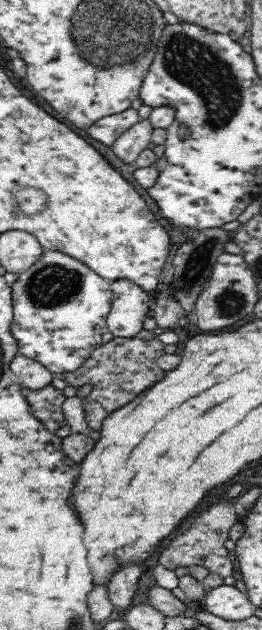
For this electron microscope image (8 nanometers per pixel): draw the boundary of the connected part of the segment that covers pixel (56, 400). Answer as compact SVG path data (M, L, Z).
M47 384L45 388L39 390L22 387L21 392L30 406L31 414L40 420L49 432L65 426L65 415L61 407L66 397L62 390Z

